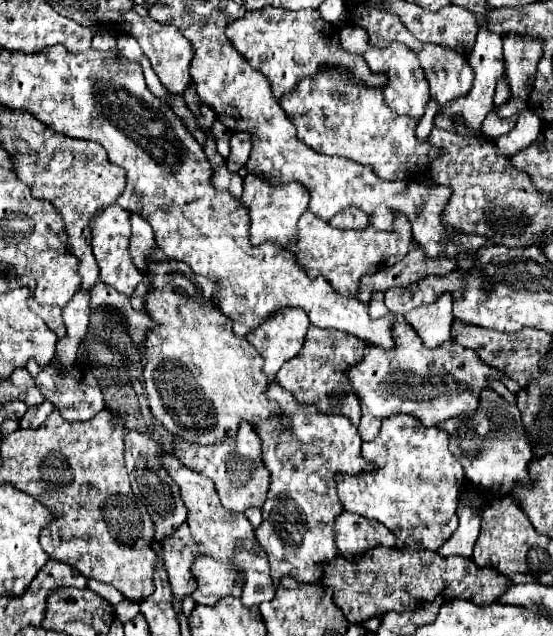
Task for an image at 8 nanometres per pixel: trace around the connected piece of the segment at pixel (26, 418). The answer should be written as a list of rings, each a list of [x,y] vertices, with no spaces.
[[[43,401],[39,407],[29,407],[27,413],[23,415],[23,419],[19,421],[19,425],[23,429],[35,429],[35,427],[39,427],[49,417],[51,411],[53,411],[53,407],[47,401]]]

